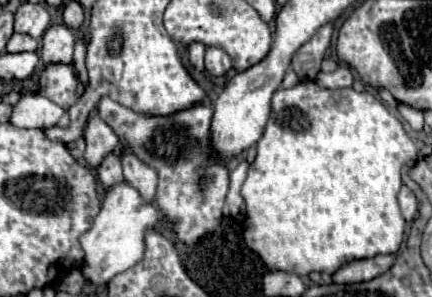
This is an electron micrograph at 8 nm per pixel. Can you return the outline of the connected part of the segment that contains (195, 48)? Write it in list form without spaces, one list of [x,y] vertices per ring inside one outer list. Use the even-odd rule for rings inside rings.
[[[195,41],[189,45],[189,59],[191,59],[191,65],[197,67],[197,69],[203,69],[203,55],[205,55],[205,45]]]

